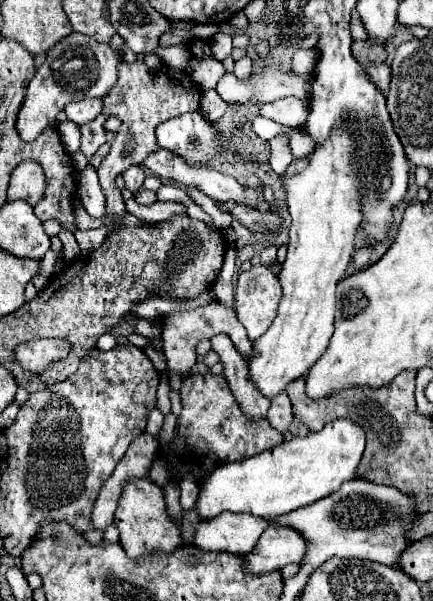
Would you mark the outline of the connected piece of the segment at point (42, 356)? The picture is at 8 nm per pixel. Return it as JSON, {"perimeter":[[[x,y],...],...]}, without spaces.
{"perimeter":[[[40,339],[40,341],[30,341],[24,345],[18,345],[16,349],[16,359],[26,371],[32,373],[42,373],[52,361],[66,359],[70,353],[70,345],[64,339]]]}

